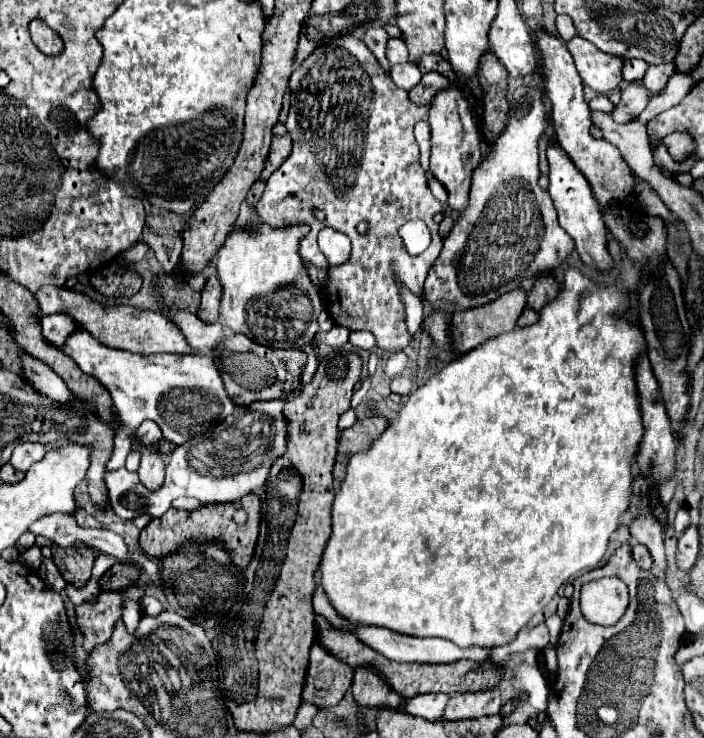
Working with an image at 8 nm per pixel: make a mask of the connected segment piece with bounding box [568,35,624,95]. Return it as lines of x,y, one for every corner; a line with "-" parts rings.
578,35
568,41
568,51
572,53
582,81
590,85
598,95
608,95
622,83
624,59
602,53
596,45

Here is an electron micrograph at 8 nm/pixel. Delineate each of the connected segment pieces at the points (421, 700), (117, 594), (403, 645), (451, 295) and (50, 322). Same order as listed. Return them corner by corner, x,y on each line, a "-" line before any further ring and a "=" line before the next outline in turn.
424,693
408,699
402,709
410,715
420,715
424,719
436,721
442,717
444,707
448,705
448,695
446,693
=
130,585
124,591
104,591
98,597
96,605
80,605
76,609
78,613
78,627
84,633
84,647
92,651
96,645
102,645
110,639
116,623
120,621
120,611
124,605
124,599
130,601
140,601
144,597
144,587
142,585
=
354,627
352,631
364,645
372,647
376,653
384,655
386,659
392,659
392,661
398,661
398,663
456,663
460,659
470,659
470,661
484,661
484,659
490,659
488,657
488,649
482,649
482,647
466,647
466,649
460,649
456,647
454,643
450,641
444,641
444,639
420,639
420,637
412,637
412,635
400,635
400,633
394,633
394,631
386,631
382,627
=
522,85
516,89
510,97
510,103
512,109
504,133
494,141
492,153
488,153
488,157
480,163
480,167
476,167
472,175
468,207
454,223
450,235
444,239
444,249
438,257
438,263
434,263
428,271
424,285
426,301
444,301
458,309
480,307
498,299
498,295
518,289
524,279
536,277
540,273
552,273
574,249
574,239
558,223
550,195
538,185
538,139
544,135
550,107
544,103
540,91
532,85
=
56,313
56,315
42,317
42,335
54,347
62,347
68,335
72,335
72,331
76,329
78,329
78,323
72,317
68,317
68,313

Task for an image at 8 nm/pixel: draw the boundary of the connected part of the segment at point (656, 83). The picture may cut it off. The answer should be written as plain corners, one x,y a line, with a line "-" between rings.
668,63
668,65
650,65
642,81
644,81
646,89
658,93
658,91
666,85
666,81
668,81
668,77
670,77
672,73
676,73
674,63

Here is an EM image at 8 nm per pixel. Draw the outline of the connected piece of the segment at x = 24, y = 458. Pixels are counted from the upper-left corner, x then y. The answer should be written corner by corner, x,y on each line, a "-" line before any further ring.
20,443
14,447
10,465
18,471
28,471
28,467
40,461
44,455
46,455
46,447
42,443

